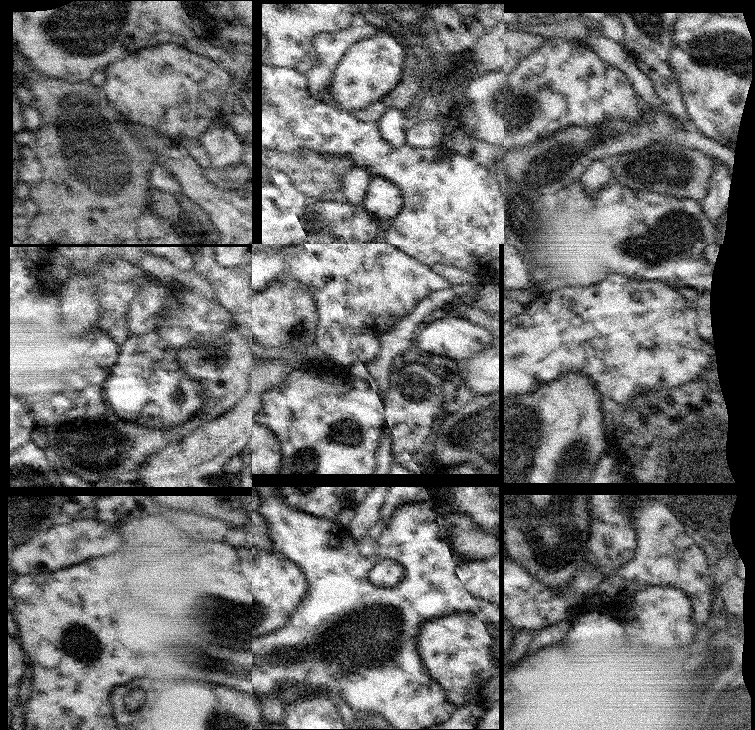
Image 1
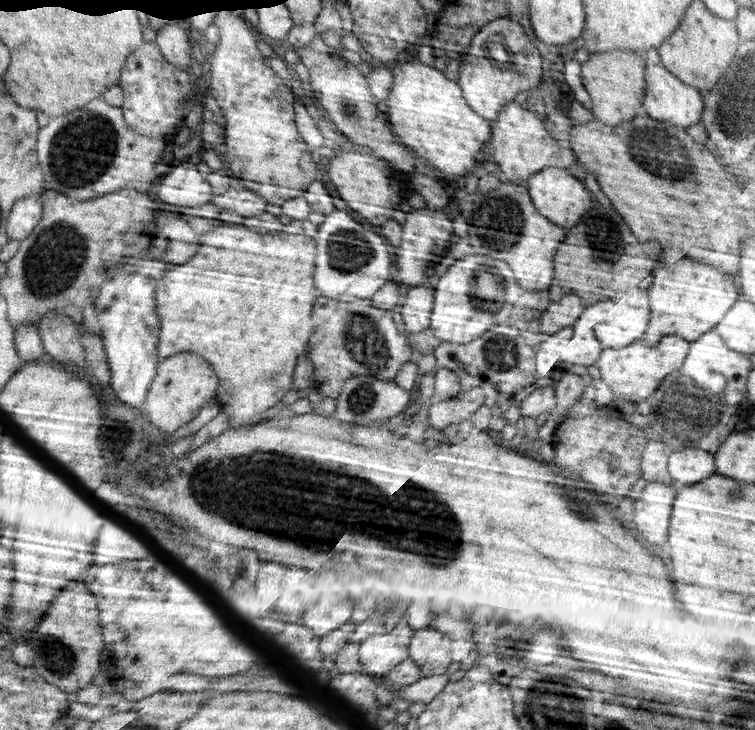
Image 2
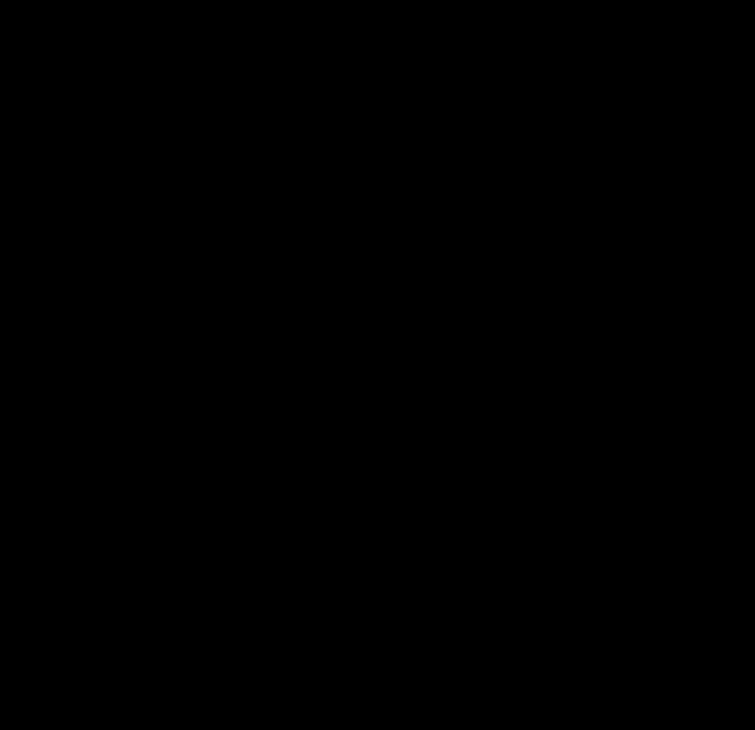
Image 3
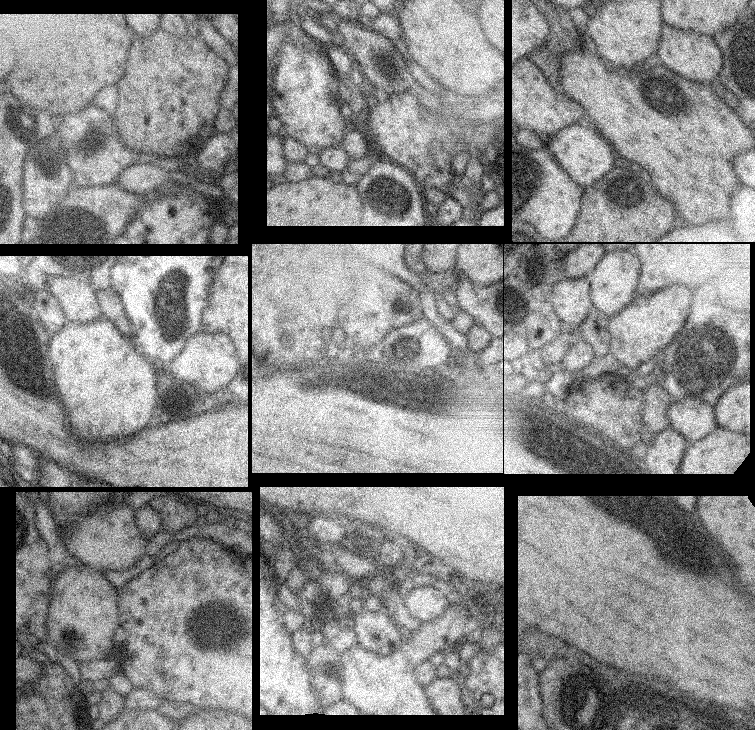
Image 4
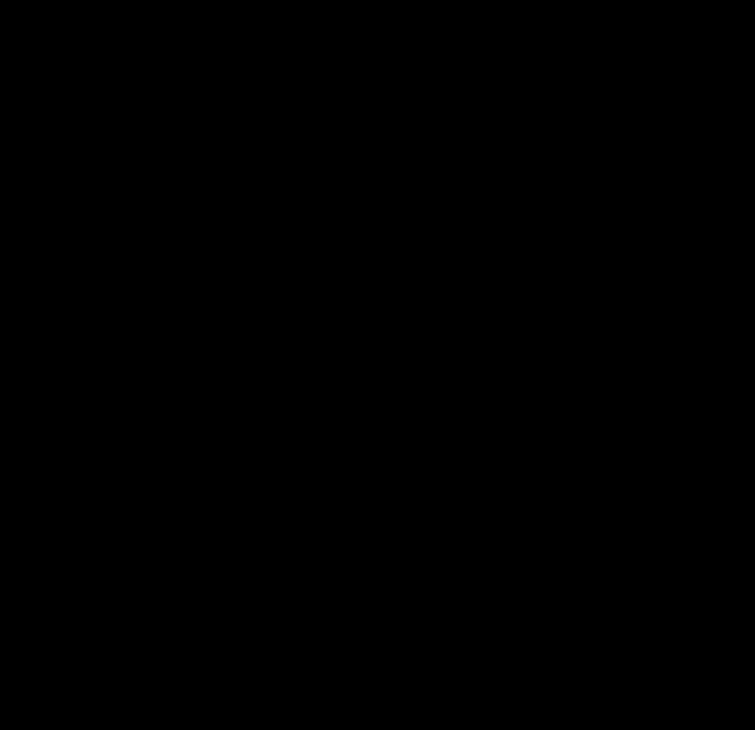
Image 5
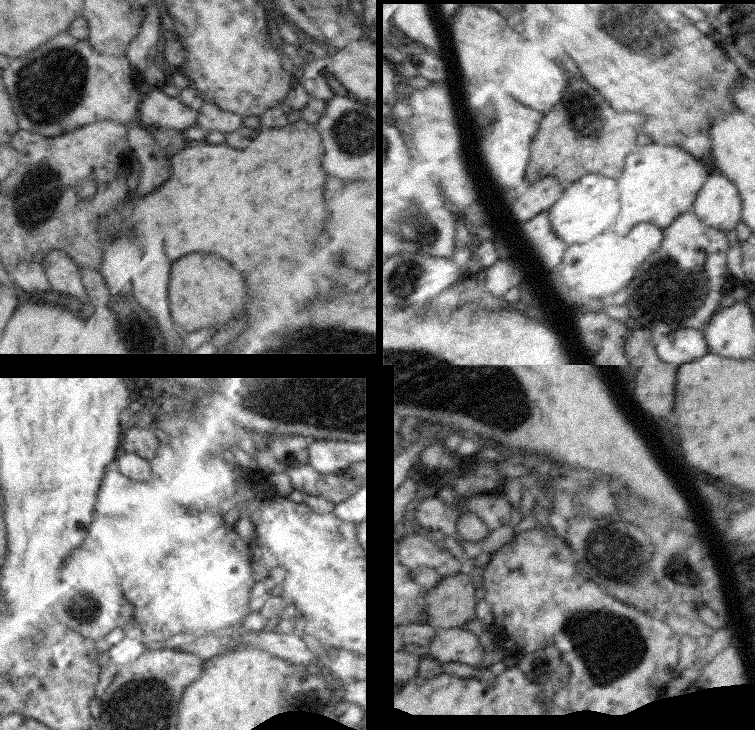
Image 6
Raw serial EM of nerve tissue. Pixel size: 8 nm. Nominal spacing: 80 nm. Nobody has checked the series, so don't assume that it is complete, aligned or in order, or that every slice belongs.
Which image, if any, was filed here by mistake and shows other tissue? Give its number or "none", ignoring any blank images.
1

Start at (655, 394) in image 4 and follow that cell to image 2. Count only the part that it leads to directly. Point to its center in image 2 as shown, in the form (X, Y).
(655, 468)

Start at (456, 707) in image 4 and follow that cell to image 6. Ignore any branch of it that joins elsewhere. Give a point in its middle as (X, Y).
(452, 604)

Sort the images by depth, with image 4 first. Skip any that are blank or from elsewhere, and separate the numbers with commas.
4, 2, 6

